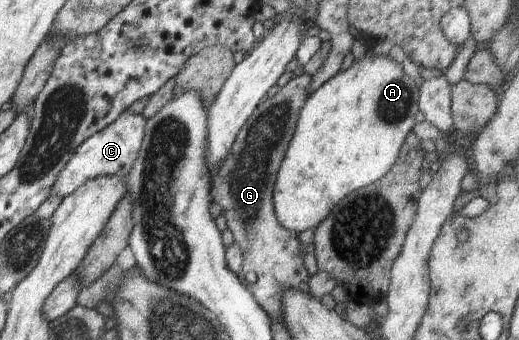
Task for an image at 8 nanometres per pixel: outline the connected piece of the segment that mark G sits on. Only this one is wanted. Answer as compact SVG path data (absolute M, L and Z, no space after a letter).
M309 74L293 76L285 86L280 87L275 96L263 99L239 130L224 162L211 173L210 177L211 199L221 206L221 214L227 220L227 227L233 234L234 241L243 250L242 270L237 275L239 281L251 292L265 313L269 313L282 323L284 322L280 308L280 295L289 288L297 288L309 293L307 281L310 274L303 263L304 247L298 239L298 233L289 231L277 221L272 197L276 175L292 138L300 109L309 97L307 88L310 81Z

